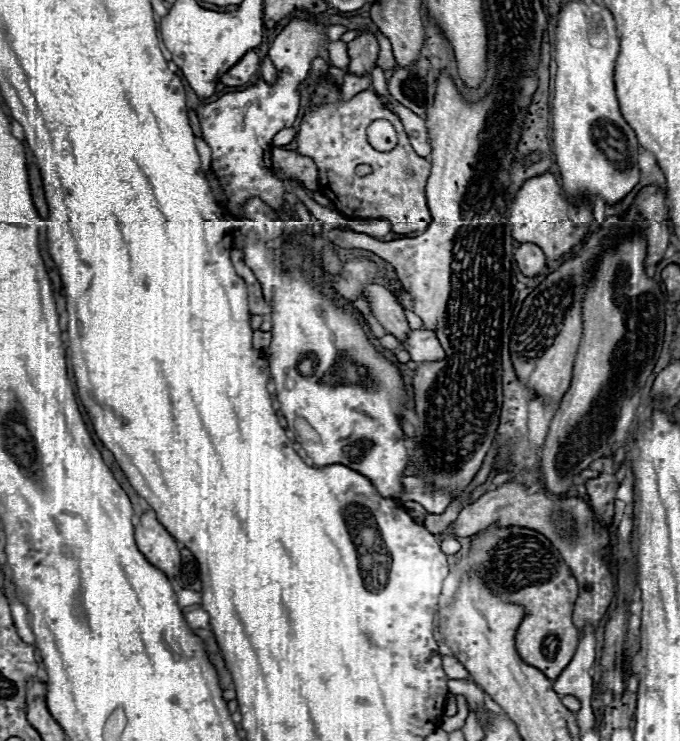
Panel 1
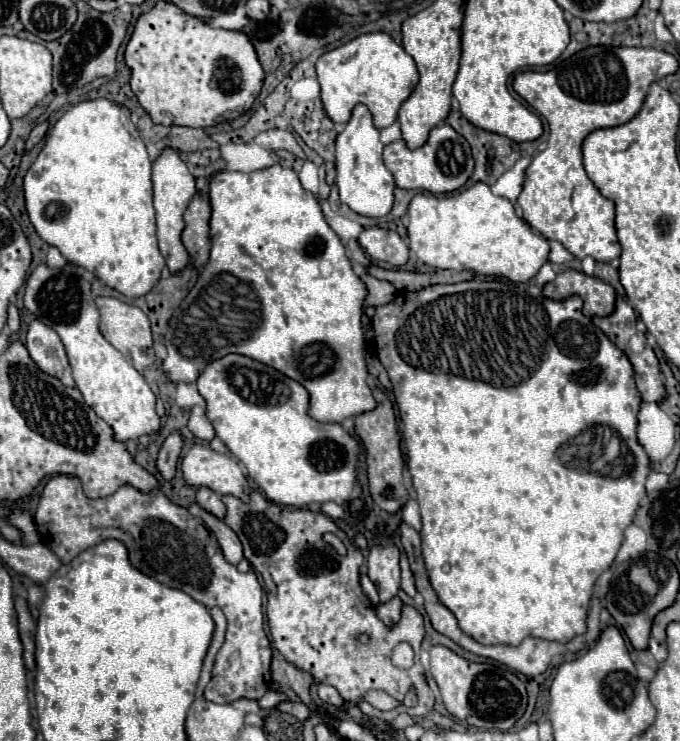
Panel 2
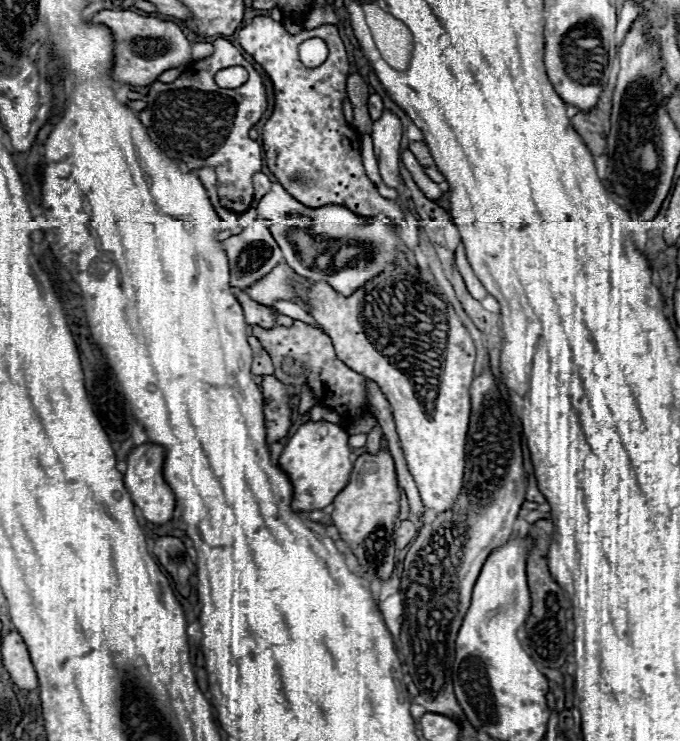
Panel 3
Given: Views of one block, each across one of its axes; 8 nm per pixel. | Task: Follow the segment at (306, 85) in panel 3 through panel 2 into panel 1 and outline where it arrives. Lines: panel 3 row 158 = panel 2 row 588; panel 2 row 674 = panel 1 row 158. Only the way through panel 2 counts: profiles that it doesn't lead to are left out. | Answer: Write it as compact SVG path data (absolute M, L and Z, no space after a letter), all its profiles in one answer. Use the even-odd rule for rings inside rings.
M326 80L318 82L296 142L298 152L316 162L320 172L320 192L334 204L338 214L356 220L388 220L396 234L424 230L432 222L424 194L430 162L414 152L400 118L392 114L372 90L364 90L352 100L340 102L340 90L328 86ZM322 100L326 100L326 104L314 110ZM374 120L388 120L394 124L398 132L398 146L394 150L378 152L368 144L366 128ZM358 164L368 164L372 172L362 178L356 176L354 168ZM408 168L414 170L414 176L408 174Z

